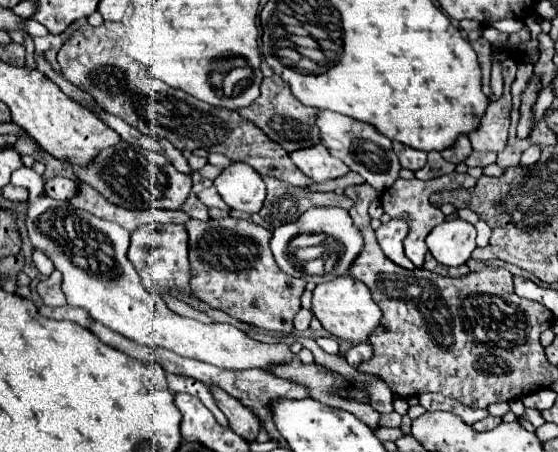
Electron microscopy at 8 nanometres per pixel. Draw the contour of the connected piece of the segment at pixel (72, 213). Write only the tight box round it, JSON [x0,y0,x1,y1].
[25,197,293,369]

